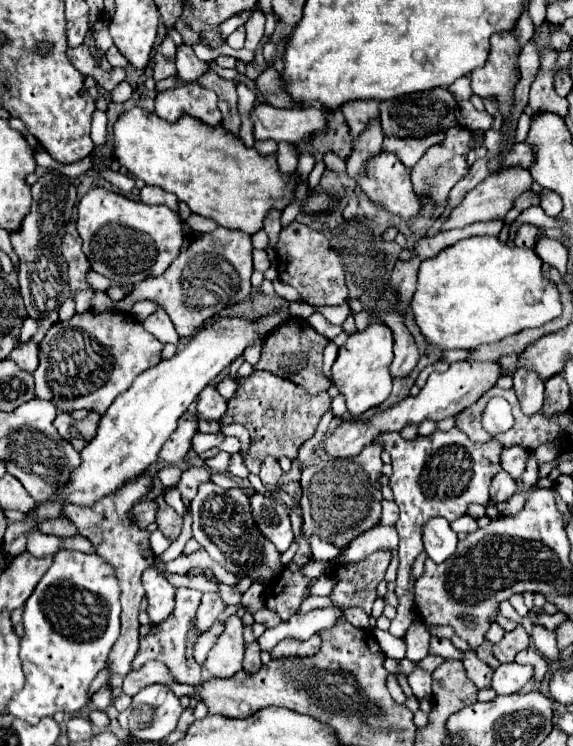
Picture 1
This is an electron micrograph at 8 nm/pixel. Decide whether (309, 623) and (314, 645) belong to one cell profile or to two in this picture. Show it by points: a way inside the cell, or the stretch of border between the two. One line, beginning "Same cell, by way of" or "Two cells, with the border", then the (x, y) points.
Two cells, with the border (270, 651), (284, 638), (292, 637), (298, 640), (308, 640), (314, 634), (319, 634)

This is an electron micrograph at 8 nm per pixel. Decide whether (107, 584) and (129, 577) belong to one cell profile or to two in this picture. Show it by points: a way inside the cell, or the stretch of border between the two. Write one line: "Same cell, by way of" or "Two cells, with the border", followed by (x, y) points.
Two cells, with the border (95, 553), (105, 558), (115, 568), (115, 573), (121, 586), (121, 632), (108, 656), (107, 664)

